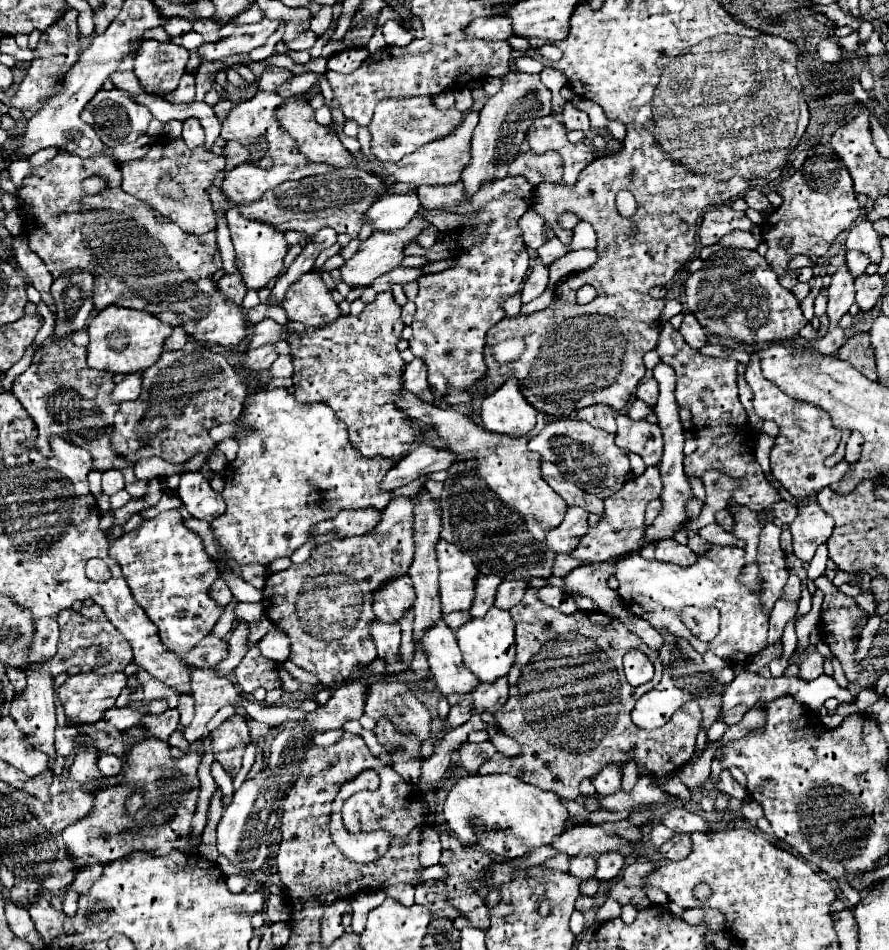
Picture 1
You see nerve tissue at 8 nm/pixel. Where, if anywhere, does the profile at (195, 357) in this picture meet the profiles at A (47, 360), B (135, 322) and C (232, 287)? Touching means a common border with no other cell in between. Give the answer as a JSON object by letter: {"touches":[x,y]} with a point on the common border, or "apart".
{"A":{"touches":[112,432]},"B":{"touches":[154,362]},"C":"apart"}

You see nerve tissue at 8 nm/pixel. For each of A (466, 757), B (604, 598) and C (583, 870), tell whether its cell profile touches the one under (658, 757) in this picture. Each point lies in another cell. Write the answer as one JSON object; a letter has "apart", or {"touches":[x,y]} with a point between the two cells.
{"A":{"touches":[485,762]},"B":{"touches":[607,614]},"C":"apart"}

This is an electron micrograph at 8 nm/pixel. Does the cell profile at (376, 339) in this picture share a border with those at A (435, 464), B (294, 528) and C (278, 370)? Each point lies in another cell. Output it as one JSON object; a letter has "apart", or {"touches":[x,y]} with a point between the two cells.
{"A":{"touches":[407,453]},"B":{"touches":[347,429]},"C":{"touches":[292,366]}}

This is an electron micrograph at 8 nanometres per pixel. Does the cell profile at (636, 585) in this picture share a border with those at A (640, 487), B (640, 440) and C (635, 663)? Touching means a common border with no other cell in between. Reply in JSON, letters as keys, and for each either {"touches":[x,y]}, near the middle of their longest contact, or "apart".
{"A":{"touches":[627,553]},"B":"apart","C":"apart"}

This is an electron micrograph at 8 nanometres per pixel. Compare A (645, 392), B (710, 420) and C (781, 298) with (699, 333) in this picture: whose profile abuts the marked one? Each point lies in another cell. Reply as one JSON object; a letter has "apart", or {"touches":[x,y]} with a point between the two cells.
{"A":"apart","B":{"touches":[687,342]},"C":{"touches":[698,320]}}

